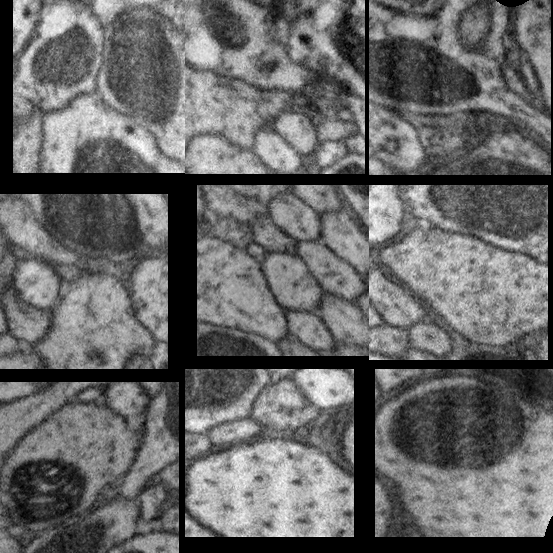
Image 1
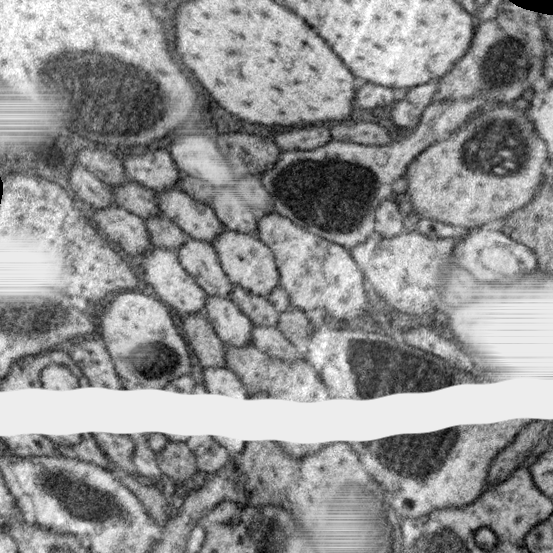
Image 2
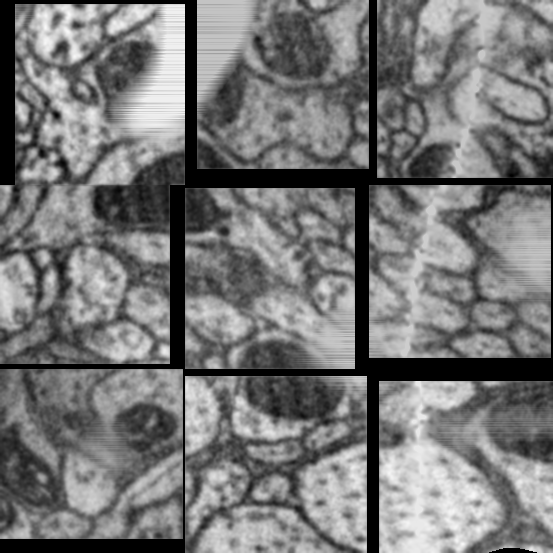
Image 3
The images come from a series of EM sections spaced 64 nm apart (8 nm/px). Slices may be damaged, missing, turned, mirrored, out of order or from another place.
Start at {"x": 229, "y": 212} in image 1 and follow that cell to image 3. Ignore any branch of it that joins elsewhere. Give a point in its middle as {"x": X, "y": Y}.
{"x": 315, "y": 228}

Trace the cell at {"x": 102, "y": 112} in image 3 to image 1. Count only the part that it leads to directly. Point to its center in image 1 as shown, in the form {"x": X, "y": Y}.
{"x": 64, "y": 54}

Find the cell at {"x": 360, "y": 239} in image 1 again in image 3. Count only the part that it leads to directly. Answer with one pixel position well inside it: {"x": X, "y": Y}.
{"x": 445, "y": 251}

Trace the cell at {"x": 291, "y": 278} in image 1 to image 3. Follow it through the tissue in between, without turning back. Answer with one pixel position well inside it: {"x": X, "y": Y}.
{"x": 346, "y": 300}

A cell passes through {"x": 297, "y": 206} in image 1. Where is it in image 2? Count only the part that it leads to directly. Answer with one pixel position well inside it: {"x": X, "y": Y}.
{"x": 231, "y": 324}

